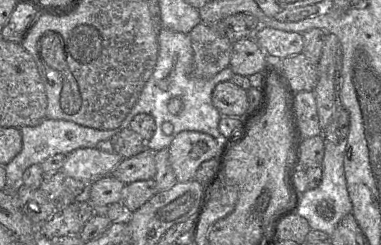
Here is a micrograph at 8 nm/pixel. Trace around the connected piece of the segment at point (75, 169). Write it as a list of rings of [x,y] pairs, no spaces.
[[[80,148],[67,155],[61,171],[86,184],[92,184],[105,176],[112,175],[123,159],[116,152]]]

